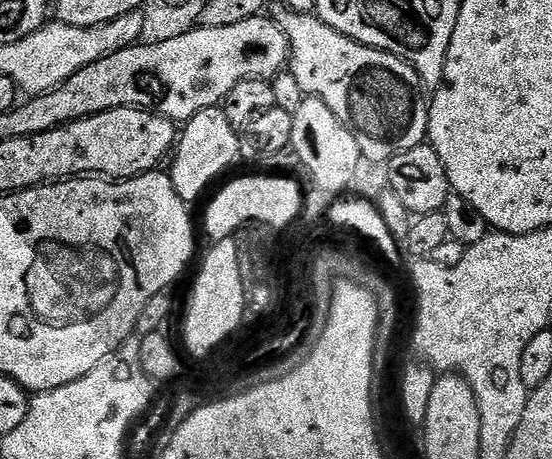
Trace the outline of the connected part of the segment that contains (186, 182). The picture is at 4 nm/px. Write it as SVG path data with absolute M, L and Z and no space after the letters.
M221 107L200 111L191 121L181 126L168 172L176 187L176 195L187 203L193 203L234 160L240 157L240 133L228 123Z

